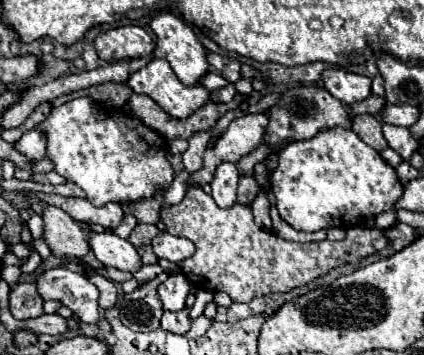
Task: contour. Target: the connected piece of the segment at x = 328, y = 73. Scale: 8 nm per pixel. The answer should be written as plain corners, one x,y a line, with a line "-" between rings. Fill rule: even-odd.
327,68
323,70
321,78
331,96
345,104
365,100
371,94
371,78
347,72
343,68

